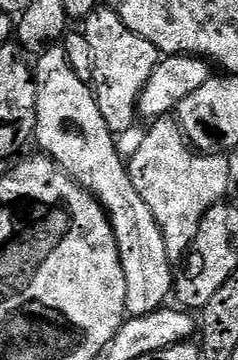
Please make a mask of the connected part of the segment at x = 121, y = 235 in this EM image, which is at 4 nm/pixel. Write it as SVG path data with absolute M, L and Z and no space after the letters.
M50 46L38 56L41 57L33 68L33 80L37 83L35 144L108 212L127 278L126 313L146 316L156 312L172 297L175 275L175 262L167 254L159 222L155 222L155 214L151 214L151 206L143 202L139 190L135 190L126 161L117 153L115 133L103 122L103 114L99 114L97 96L87 81L71 70L64 47Z

